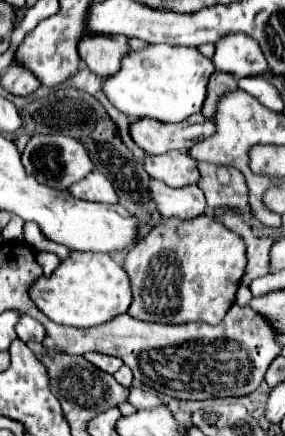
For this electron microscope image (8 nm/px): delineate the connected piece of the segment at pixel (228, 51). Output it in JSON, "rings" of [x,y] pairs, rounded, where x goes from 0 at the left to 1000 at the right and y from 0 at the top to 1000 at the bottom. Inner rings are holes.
{"rings":[[[811,78],[754,101],[747,147],[768,165],[818,170],[832,179],[923,174],[944,151],[902,96],[860,78]]]}

